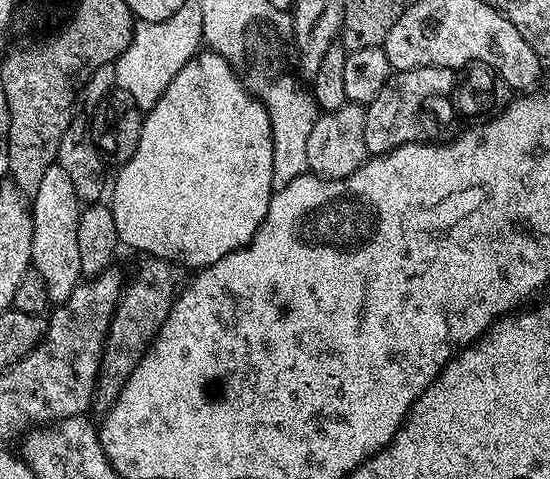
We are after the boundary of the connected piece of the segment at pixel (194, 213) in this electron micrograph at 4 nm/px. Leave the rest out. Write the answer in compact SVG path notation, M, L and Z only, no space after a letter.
M210 49L200 50L194 59L189 60L169 81L169 89L161 93L161 101L153 105L151 111L143 116L143 128L137 141L137 153L133 153L131 160L118 168L119 176L115 179L115 188L109 191L109 206L113 213L113 221L117 221L117 233L119 242L124 248L132 247L135 251L143 251L144 256L152 259L166 259L176 265L191 267L190 269L202 269L221 261L229 253L237 249L247 247L249 241L257 233L261 221L265 221L269 201L273 194L273 129L271 118L260 99L252 96L251 92L243 85L243 80L217 52Z

